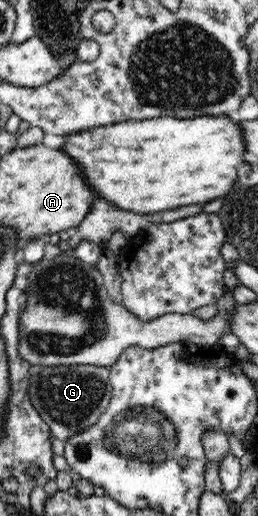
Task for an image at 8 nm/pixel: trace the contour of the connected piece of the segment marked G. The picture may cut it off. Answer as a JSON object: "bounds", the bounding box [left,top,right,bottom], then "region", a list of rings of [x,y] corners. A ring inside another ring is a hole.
{"bounds":[28,365,112,442],"region":[[[55,365],[43,367],[43,370],[32,376],[28,386],[28,397],[32,407],[50,426],[52,434],[64,442],[76,431],[83,432],[93,426],[107,410],[112,397],[110,370],[107,367],[93,365]]]}

